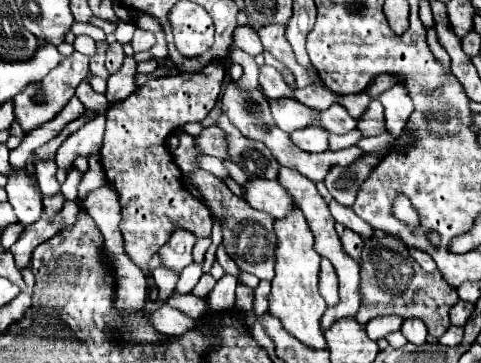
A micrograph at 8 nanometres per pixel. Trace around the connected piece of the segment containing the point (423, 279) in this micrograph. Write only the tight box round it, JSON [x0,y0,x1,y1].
[356,233,458,337]

